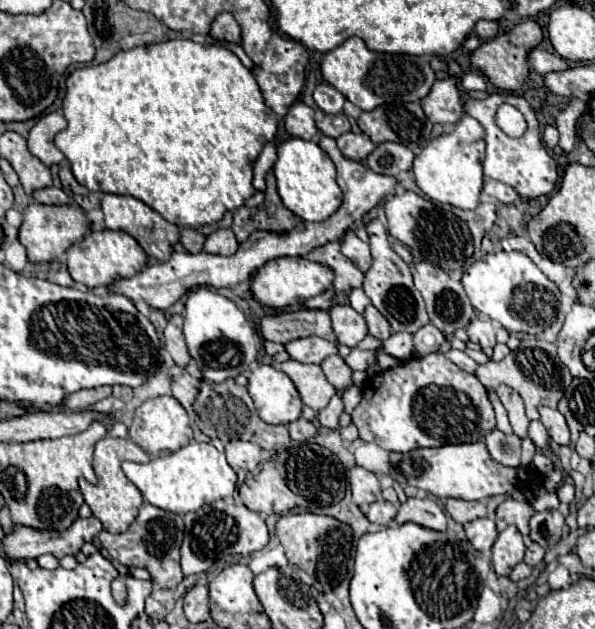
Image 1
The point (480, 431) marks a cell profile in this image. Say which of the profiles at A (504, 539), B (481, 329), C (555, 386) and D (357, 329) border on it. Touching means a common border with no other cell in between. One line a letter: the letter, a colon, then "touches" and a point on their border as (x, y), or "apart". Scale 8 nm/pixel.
A: apart
B: apart
C: touches (480, 381)
D: apart

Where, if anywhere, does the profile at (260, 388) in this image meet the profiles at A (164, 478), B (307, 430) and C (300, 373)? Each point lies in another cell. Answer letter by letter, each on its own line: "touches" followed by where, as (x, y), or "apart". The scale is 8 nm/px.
A: apart
B: touches (293, 420)
C: touches (292, 382)

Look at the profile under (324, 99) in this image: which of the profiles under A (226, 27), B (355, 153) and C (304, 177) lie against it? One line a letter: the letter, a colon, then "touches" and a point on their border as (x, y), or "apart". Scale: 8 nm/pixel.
A: apart
B: apart
C: apart

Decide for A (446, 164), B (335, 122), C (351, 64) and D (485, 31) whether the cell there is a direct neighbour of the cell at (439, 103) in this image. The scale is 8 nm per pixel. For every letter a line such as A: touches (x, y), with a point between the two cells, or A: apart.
A: touches (457, 122)
B: apart
C: touches (429, 91)
D: apart

